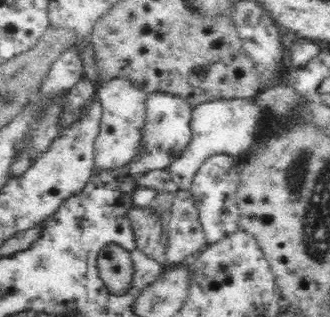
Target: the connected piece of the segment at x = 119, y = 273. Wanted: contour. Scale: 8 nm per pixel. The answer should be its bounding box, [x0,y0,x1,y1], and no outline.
[97,244,135,295]

